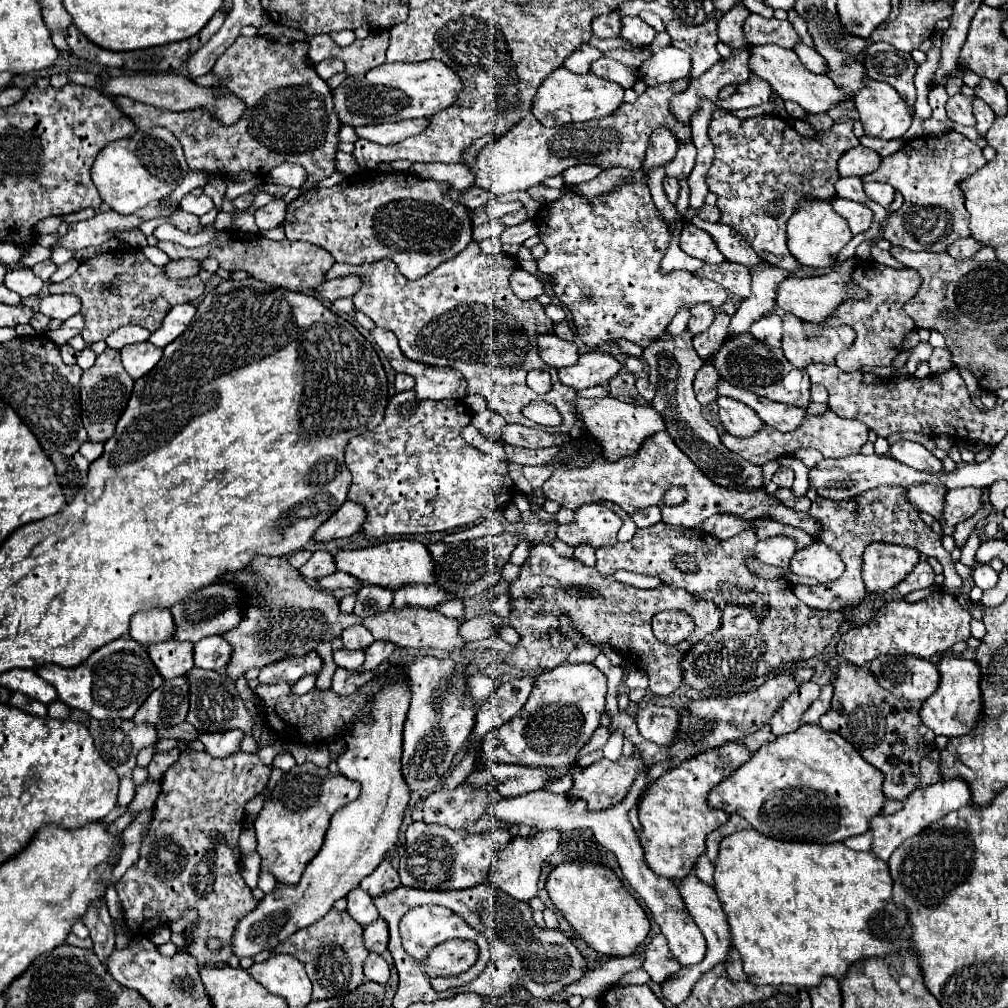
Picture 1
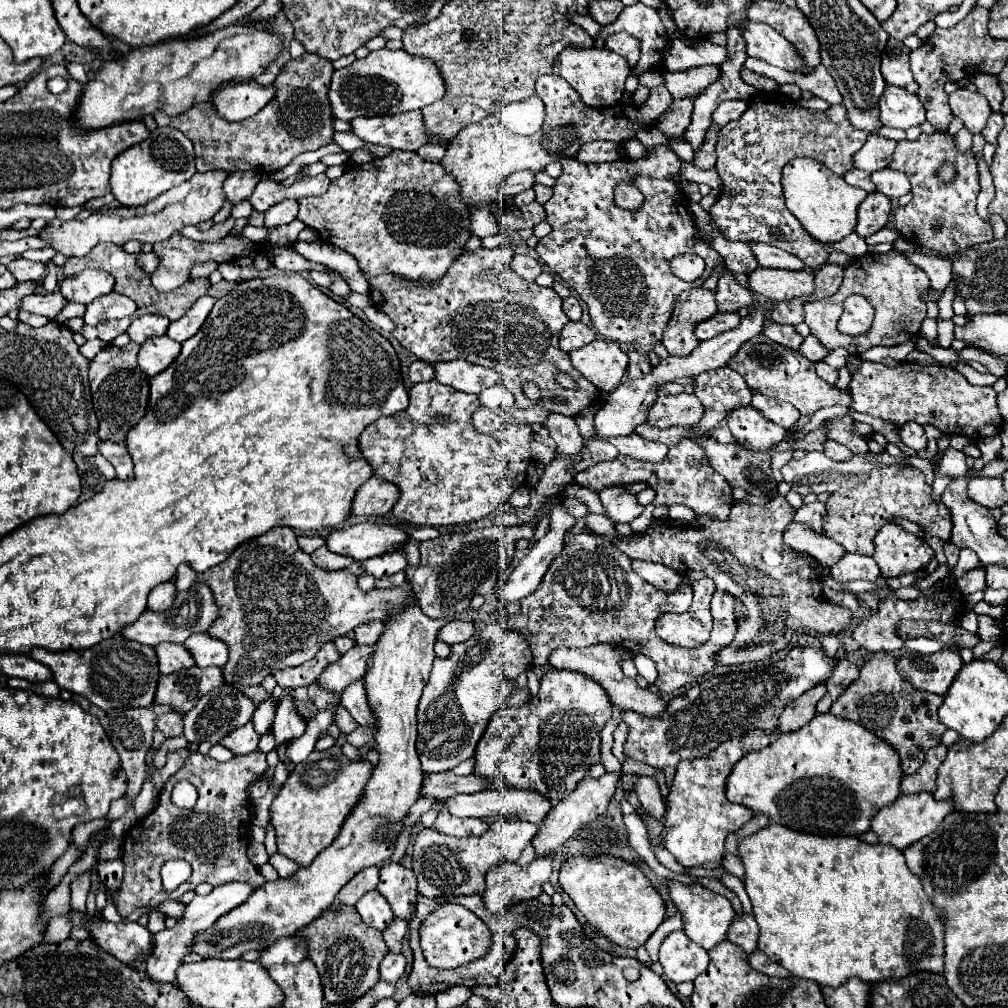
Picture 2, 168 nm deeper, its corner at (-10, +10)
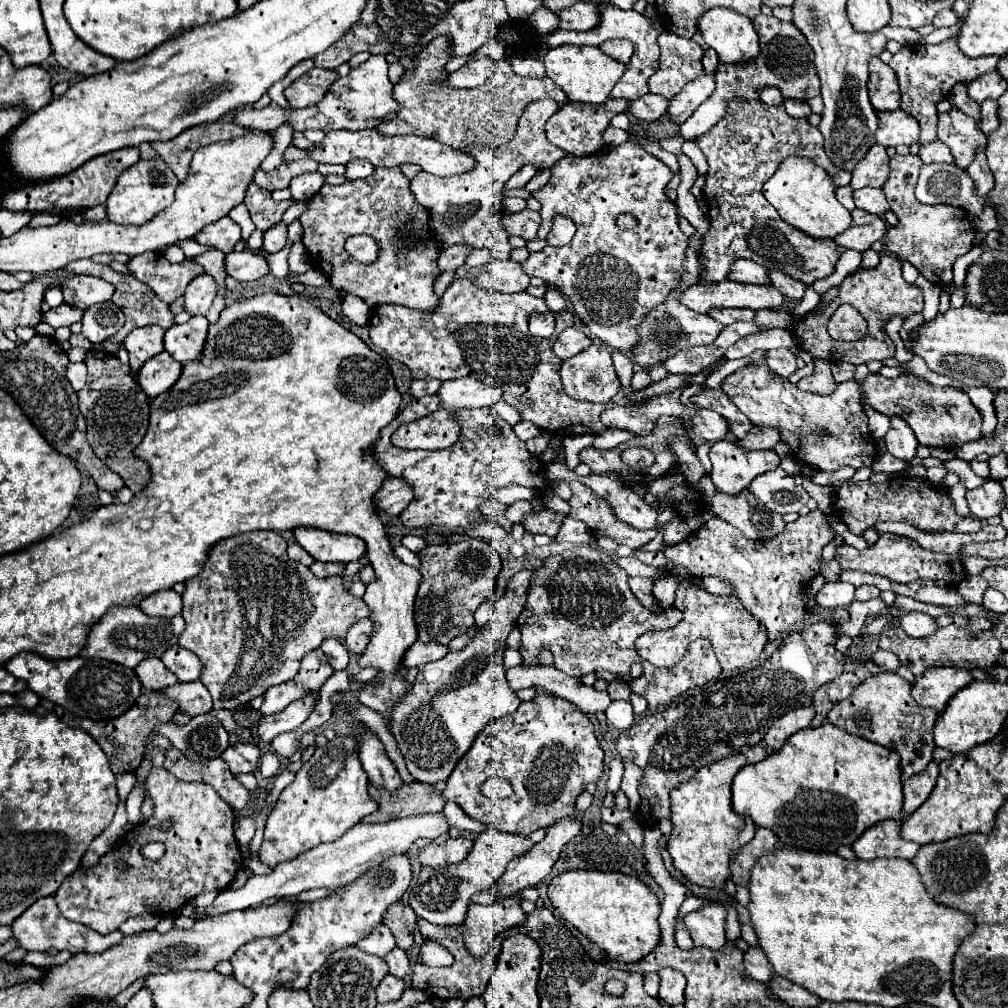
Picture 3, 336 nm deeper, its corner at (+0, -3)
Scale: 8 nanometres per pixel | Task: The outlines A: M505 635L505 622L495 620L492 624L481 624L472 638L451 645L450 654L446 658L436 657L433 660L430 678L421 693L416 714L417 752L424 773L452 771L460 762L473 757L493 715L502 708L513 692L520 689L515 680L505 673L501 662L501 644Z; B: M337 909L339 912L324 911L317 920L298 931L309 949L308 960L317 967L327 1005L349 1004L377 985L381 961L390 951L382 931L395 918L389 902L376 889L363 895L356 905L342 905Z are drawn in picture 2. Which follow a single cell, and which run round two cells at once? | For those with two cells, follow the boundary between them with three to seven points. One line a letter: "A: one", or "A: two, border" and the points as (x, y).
A: one
B: two, border (354, 906), (363, 921), (381, 931)

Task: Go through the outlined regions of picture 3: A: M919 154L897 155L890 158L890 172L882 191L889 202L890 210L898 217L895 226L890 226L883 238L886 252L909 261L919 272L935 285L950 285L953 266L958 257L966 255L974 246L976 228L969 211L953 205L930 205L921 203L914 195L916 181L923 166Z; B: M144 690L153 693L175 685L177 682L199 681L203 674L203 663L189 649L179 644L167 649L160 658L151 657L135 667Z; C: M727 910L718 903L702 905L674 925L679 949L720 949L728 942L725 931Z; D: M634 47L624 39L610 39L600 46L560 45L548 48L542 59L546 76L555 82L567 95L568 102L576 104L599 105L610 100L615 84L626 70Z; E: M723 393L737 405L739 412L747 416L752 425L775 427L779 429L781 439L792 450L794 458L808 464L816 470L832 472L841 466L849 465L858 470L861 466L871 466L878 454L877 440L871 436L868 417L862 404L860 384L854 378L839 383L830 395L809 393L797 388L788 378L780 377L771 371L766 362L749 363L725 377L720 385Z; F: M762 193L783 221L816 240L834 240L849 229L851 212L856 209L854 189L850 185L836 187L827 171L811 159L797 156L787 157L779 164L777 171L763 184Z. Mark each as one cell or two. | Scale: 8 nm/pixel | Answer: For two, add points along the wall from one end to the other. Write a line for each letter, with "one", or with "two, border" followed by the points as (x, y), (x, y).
A: one
B: two, border (160, 657), (169, 669), (178, 681)
C: two, border (682, 920), (688, 934), (694, 947)
D: two, border (597, 47), (612, 59), (625, 66)
E: one
F: two, border (836, 187), (834, 190), (835, 197), (850, 212)

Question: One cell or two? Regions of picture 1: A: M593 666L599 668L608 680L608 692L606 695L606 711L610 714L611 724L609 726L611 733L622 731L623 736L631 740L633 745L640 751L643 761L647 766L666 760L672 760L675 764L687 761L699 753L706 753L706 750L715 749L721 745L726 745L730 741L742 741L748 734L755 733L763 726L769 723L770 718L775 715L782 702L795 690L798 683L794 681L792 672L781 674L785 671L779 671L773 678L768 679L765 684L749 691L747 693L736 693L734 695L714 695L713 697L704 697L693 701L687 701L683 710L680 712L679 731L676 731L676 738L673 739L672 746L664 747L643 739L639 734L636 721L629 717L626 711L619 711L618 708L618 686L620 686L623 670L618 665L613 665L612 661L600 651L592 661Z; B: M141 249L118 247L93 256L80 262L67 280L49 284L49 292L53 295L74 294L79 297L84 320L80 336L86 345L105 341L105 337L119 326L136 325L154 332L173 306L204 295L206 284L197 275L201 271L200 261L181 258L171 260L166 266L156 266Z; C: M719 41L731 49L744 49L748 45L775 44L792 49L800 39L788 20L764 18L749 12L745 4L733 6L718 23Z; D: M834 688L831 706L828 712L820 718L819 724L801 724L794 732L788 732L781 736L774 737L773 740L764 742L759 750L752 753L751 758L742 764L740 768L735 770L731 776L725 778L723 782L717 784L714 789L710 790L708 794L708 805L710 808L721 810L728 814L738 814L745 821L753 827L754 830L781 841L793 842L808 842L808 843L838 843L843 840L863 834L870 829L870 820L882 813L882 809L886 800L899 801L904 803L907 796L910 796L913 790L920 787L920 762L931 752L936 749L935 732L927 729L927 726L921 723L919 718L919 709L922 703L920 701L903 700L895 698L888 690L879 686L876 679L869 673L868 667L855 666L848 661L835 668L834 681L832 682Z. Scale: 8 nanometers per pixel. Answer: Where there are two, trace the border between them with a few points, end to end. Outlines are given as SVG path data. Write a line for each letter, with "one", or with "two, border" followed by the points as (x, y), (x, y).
A: one
B: two, border (164, 266), (164, 271), (171, 277), (196, 275)
C: two, border (751, 14), (744, 20), (741, 27), (748, 44)
D: two, border (819, 723), (824, 729), (836, 731), (846, 739), (882, 774), (881, 788), (886, 799)

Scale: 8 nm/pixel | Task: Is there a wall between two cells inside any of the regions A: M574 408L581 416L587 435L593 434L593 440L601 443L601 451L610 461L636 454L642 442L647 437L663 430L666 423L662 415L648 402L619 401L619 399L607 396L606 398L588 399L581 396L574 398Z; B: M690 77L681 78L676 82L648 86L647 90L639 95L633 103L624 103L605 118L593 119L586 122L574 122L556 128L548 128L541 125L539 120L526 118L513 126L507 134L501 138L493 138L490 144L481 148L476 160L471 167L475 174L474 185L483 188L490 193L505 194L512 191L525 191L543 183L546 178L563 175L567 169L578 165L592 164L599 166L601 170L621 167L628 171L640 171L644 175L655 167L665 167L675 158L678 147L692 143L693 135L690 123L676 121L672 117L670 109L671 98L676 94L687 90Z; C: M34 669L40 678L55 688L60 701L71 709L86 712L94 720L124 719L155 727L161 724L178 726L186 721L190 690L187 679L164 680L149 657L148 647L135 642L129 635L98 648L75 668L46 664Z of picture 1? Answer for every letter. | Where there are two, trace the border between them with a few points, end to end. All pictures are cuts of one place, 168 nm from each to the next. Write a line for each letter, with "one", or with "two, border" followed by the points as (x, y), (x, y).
A: one
B: two, border (678, 146), (670, 131), (665, 126), (658, 126), (650, 134), (648, 146), (639, 169)
C: two, border (164, 680), (142, 702), (133, 714), (132, 719)

